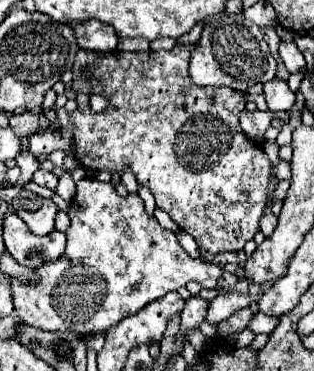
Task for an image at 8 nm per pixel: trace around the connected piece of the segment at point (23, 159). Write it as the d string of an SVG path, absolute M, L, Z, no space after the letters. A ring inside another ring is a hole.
M22 151L18 157L16 157L16 163L18 163L18 167L22 169L22 175L20 175L20 179L18 179L18 187L24 187L26 183L30 183L32 181L32 175L34 175L34 171L40 167L40 161L30 153L30 151Z

